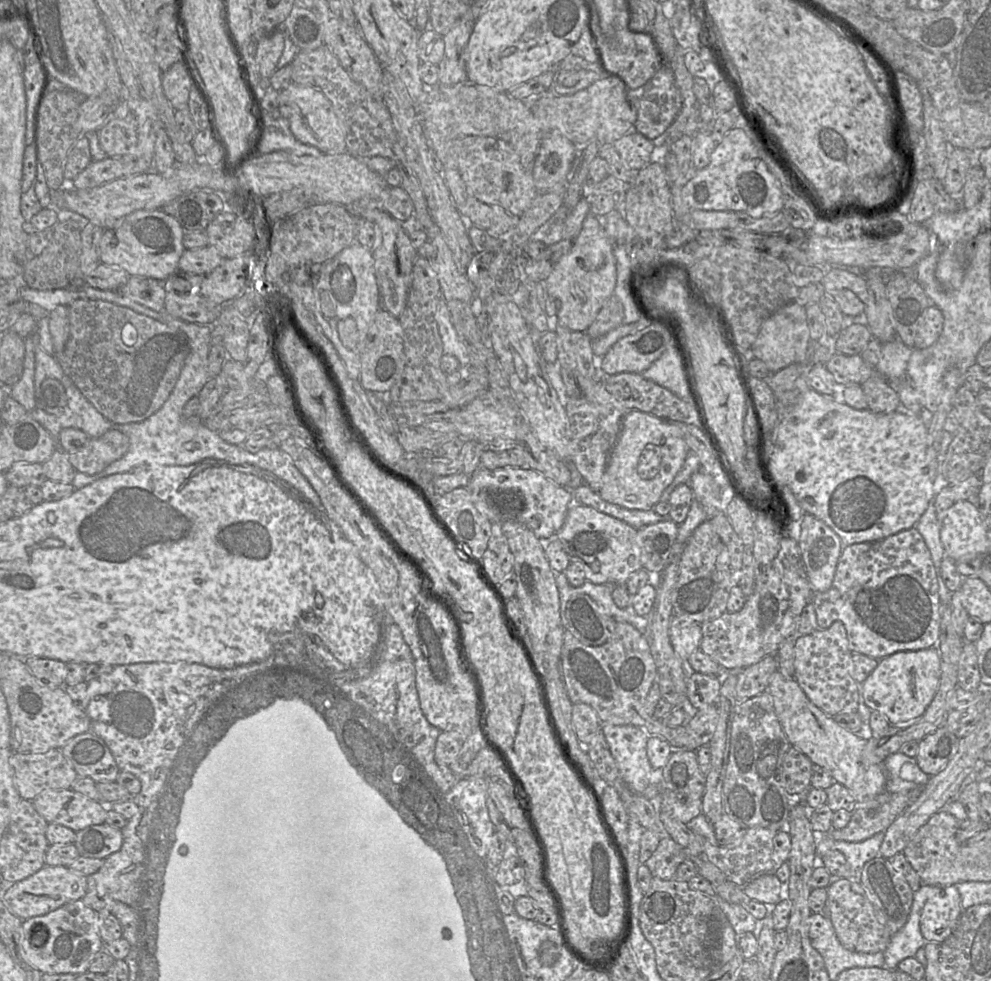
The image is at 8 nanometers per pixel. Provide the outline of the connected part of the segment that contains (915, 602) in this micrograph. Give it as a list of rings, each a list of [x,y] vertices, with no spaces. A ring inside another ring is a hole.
[[[915,527],[902,530],[876,542],[843,546],[830,588],[814,593],[814,605],[819,629],[840,621],[846,629],[849,649],[853,653],[882,659],[900,651],[932,648],[940,636],[941,601],[931,553]]]

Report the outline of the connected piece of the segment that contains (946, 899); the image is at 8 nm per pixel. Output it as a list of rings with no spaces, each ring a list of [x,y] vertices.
[[[956,885],[941,886],[921,913],[920,929],[927,942],[943,942],[956,927],[963,912]]]

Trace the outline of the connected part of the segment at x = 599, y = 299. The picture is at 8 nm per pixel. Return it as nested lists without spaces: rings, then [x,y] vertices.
[[[592,213],[586,217],[582,230],[572,240],[571,248],[554,264],[544,281],[546,291],[553,299],[559,323],[572,331],[586,332],[596,319],[605,301],[617,284],[615,243],[607,236],[600,218]]]

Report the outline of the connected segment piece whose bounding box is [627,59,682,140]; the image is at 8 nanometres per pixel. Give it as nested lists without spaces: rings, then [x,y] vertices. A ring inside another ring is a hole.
[[[663,59],[660,69],[644,85],[627,90],[627,99],[637,114],[634,130],[650,140],[667,130],[682,106],[673,72]]]

